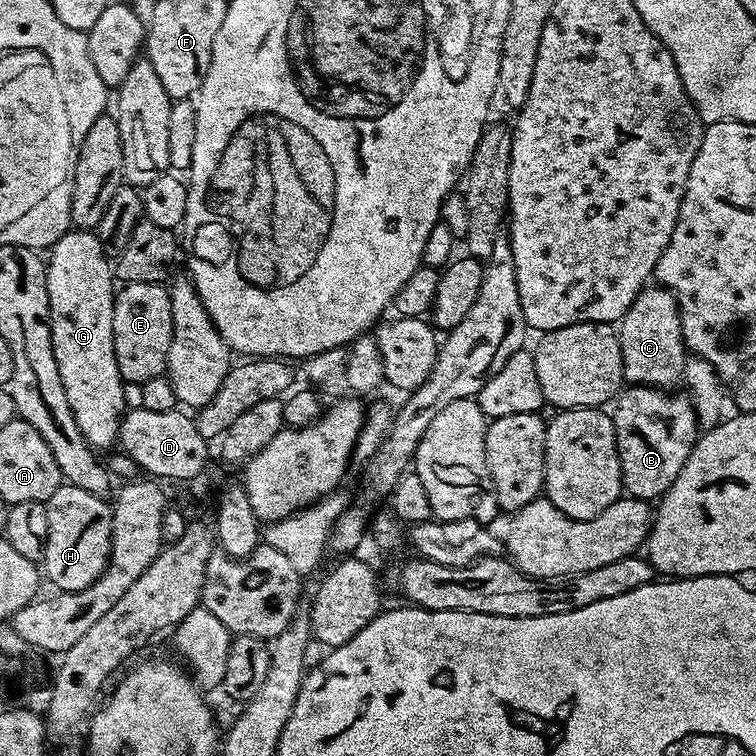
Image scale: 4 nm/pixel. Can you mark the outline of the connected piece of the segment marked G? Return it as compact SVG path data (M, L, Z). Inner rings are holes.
M70 230L58 242L53 244L46 256L46 267L48 269L48 297L50 306L48 307L48 318L52 321L52 349L54 358L58 362L58 374L62 374L62 386L66 390L66 402L70 402L70 410L74 414L74 422L78 422L78 430L86 438L86 442L94 450L108 448L111 444L117 443L120 434L120 423L124 420L126 407L124 405L123 388L125 380L120 377L118 361L115 358L114 338L112 337L112 323L114 322L114 268L110 263L109 257L105 256L104 248L100 244L100 238L92 230Z

